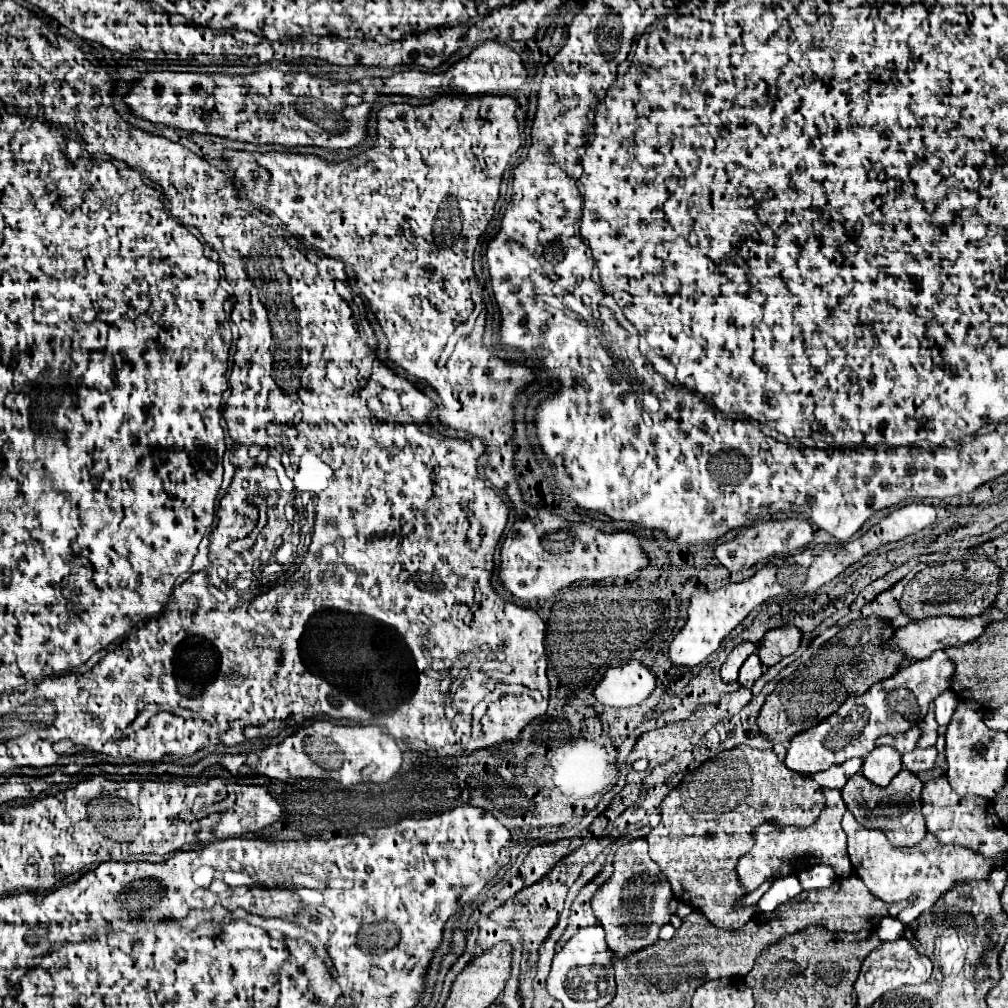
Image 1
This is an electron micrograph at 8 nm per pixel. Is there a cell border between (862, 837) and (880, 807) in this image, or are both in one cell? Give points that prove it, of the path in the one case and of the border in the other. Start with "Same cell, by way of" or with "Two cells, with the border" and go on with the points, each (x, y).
Two cells, with the border (847, 811), (854, 814), (856, 820), (862, 826), (881, 830), (886, 834), (886, 838), (897, 847), (917, 846), (917, 843), (920, 843), (927, 833)

